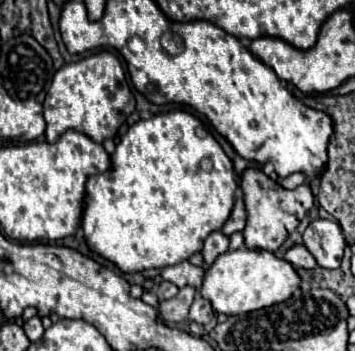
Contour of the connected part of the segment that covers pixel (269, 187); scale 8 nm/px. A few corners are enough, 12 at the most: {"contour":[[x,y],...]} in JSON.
{"contour":[[249,167],[241,177],[249,249],[277,251],[313,207]]}

